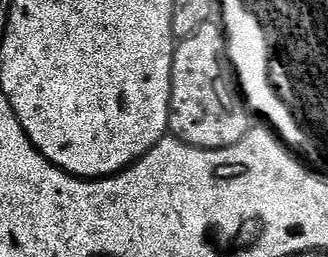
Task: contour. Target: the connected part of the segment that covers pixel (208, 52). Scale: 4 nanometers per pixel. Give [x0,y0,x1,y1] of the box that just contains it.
[171,21,248,150]

